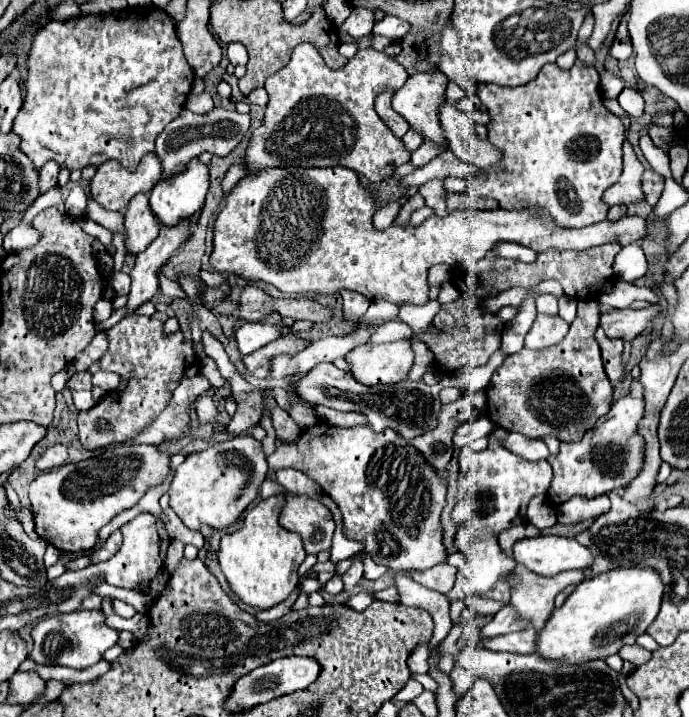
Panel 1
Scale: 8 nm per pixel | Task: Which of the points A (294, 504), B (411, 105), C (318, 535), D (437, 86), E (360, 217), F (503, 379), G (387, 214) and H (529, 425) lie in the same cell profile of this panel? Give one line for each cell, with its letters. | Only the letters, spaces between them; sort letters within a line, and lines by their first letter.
A C
B D
E
F H
G

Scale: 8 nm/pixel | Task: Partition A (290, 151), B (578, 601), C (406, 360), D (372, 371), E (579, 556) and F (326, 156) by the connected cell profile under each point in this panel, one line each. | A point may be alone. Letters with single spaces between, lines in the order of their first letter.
A F
B
C D
E

